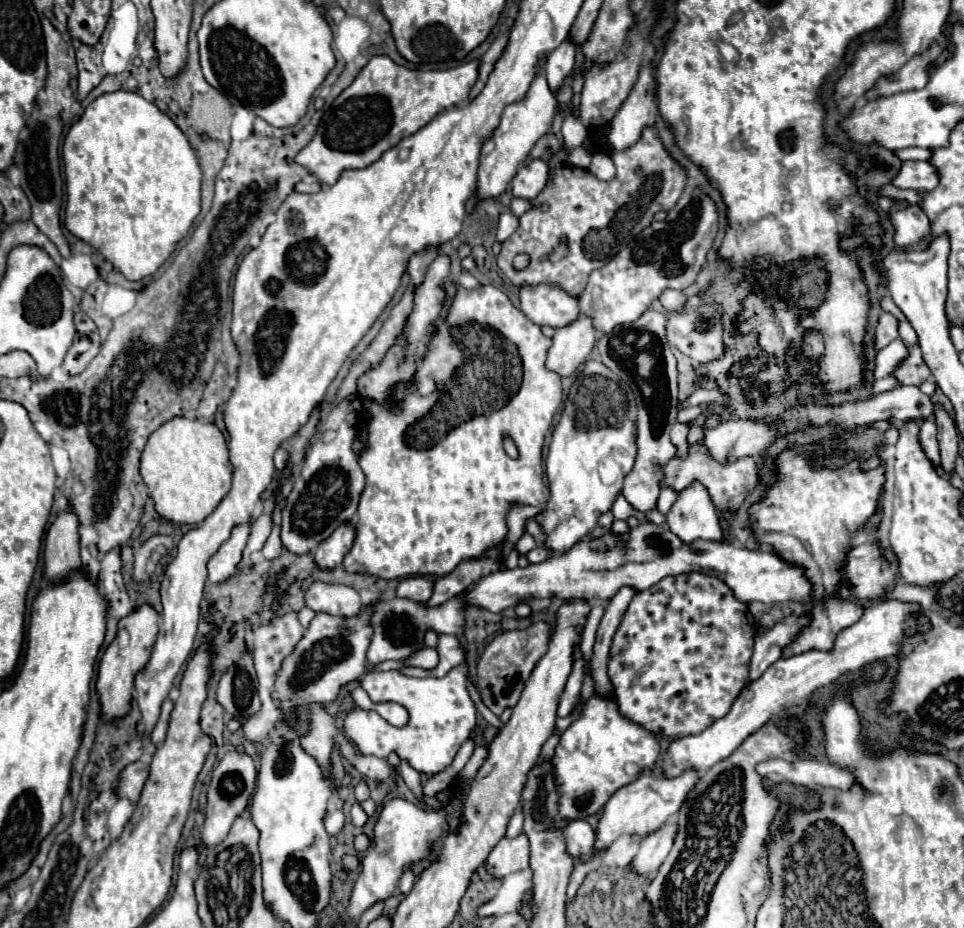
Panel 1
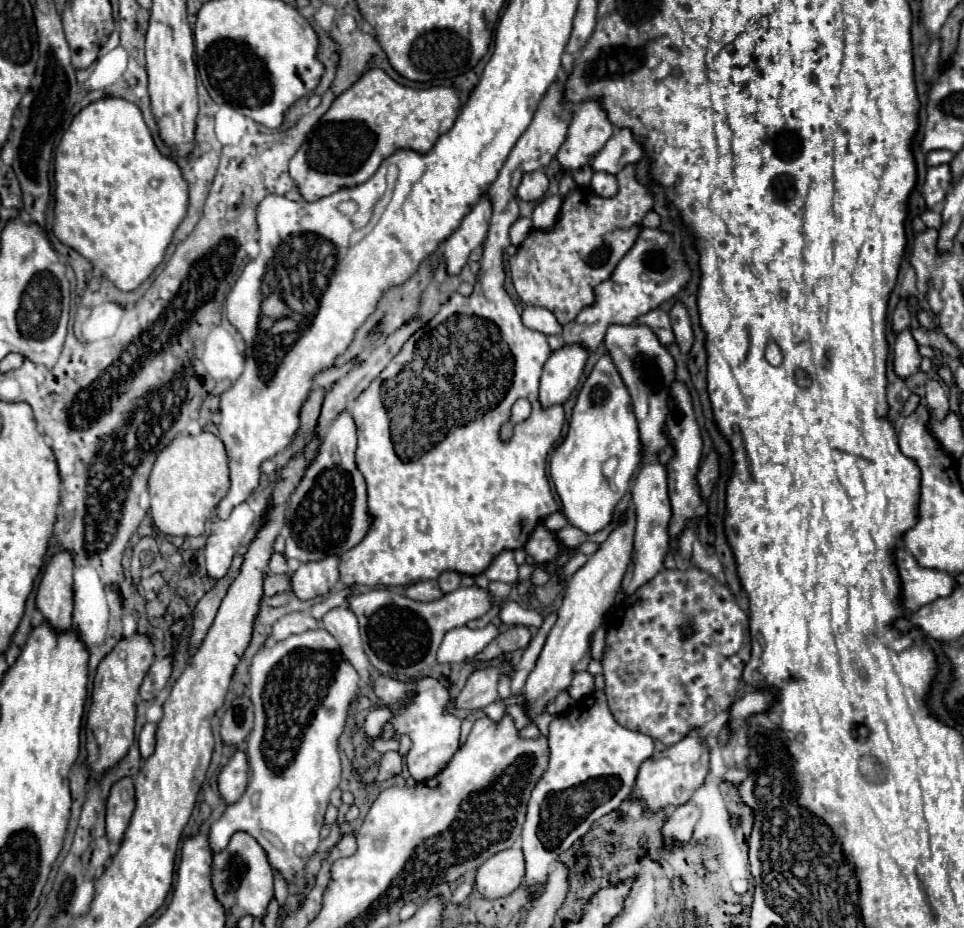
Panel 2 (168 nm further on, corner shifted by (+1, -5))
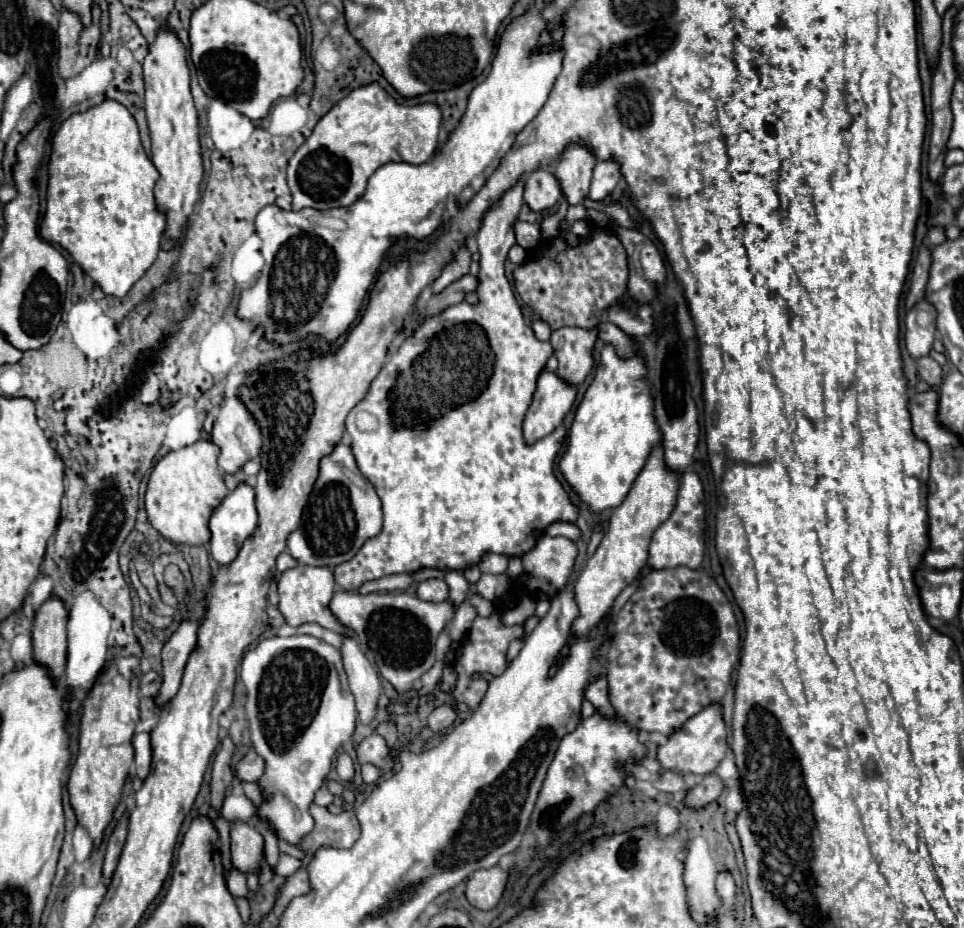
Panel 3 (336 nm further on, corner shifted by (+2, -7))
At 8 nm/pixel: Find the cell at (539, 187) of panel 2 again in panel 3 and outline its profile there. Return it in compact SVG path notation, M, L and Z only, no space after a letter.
M535 170L525 180L525 202L533 212L551 210L563 196L559 180L547 170Z

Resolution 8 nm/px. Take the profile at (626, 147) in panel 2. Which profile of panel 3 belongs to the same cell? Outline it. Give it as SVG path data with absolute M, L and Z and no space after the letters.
M613 160L609 162L597 162L593 168L593 180L591 180L591 190L589 190L589 198L591 200L605 200L605 196L609 196L617 182L619 182L621 174L619 174L619 164L615 164Z

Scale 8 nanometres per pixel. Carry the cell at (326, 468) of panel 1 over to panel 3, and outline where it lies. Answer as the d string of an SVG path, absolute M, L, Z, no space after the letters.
M339 444L333 454L319 464L319 478L309 496L303 520L295 532L289 534L289 554L299 564L335 568L351 560L357 550L381 532L381 502L373 484L359 472L353 452L347 444Z

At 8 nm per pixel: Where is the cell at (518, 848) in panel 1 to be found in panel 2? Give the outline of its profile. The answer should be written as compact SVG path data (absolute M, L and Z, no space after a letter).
M520 846L490 856L476 872L476 888L484 898L502 898L514 892L524 878L524 854Z

